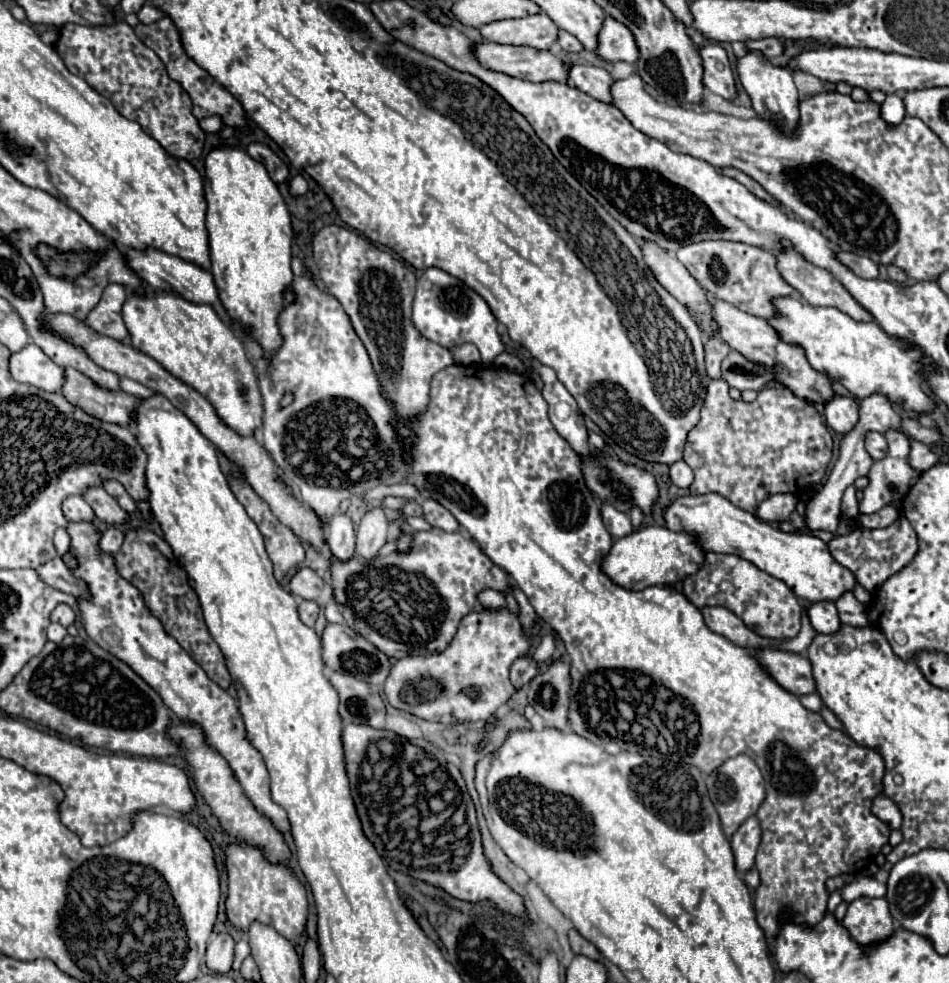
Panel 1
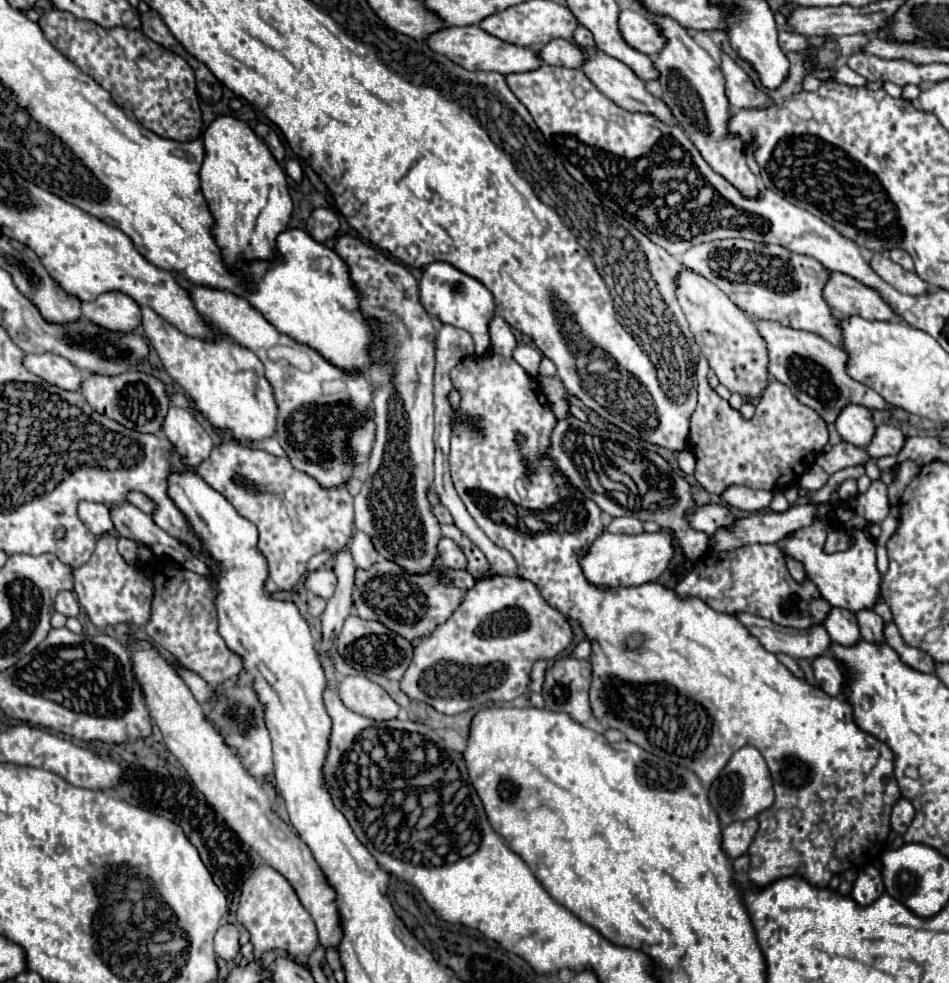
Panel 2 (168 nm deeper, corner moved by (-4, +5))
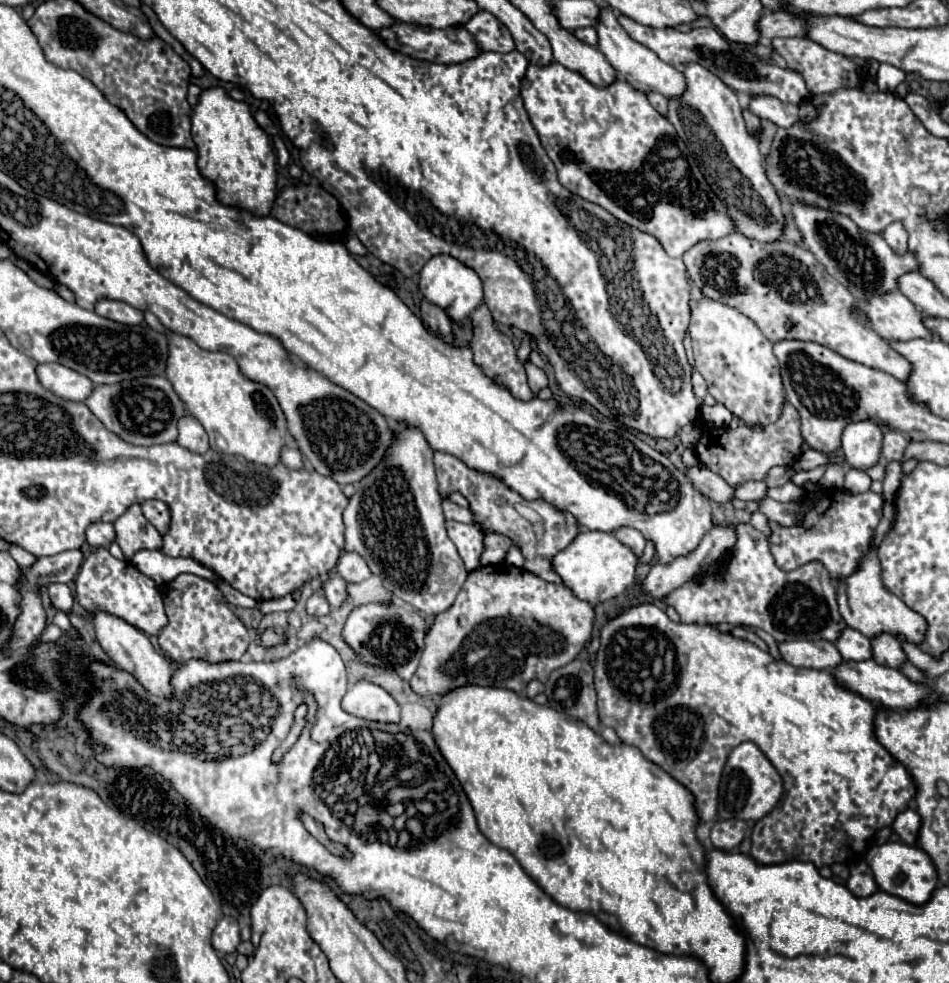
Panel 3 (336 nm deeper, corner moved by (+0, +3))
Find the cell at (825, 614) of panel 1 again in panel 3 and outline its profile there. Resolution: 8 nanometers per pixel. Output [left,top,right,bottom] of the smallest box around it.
[835,627,873,661]

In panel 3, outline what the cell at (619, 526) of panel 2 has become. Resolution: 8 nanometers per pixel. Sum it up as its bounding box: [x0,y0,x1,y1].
[615,527,645,559]

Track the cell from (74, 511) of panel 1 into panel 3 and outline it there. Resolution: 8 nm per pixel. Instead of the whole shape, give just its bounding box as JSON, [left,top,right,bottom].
[87,523,115,547]

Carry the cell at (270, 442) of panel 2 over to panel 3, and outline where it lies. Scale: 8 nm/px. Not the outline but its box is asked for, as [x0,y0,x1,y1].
[281,447,305,469]

